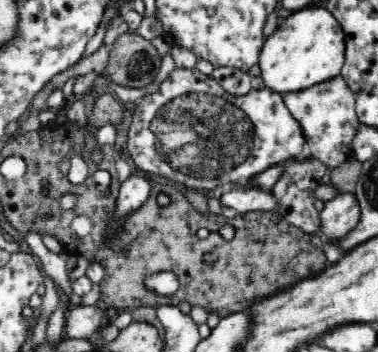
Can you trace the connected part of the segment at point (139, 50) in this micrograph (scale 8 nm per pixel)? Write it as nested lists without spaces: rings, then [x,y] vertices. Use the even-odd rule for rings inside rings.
[[[122,33],[109,49],[106,72],[118,85],[142,89],[153,81],[160,69],[161,57],[153,42],[136,33]]]

